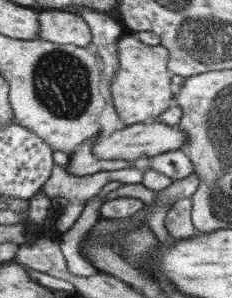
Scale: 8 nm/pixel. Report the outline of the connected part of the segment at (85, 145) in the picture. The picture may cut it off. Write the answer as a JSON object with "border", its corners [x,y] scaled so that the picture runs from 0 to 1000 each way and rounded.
{"border":[[[414,453],[358,470],[336,500],[289,530],[289,550],[272,560],[293,584],[341,594],[448,574],[483,577],[552,564],[556,550],[573,550],[573,540],[547,537],[422,537],[405,530],[392,490],[409,463]]]}

